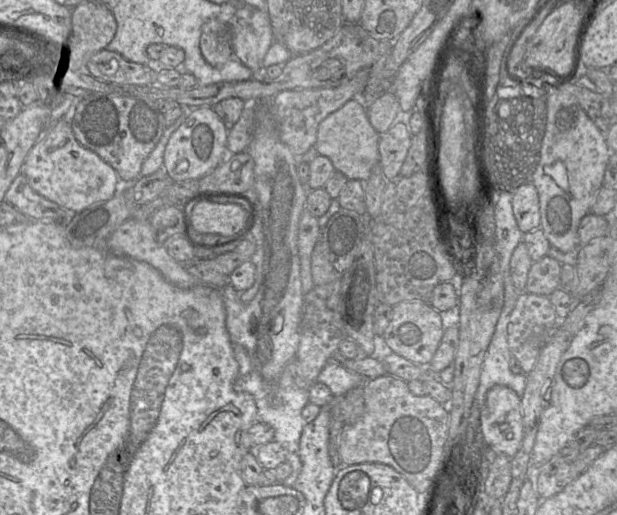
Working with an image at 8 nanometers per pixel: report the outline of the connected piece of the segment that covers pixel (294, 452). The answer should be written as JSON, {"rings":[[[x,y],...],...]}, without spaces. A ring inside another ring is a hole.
{"rings":[[[232,344],[233,355],[239,365],[236,389],[251,394],[257,407],[257,420],[269,424],[274,429],[274,441],[285,450],[286,462],[292,467],[292,474],[282,484],[292,487],[301,470],[302,462],[299,455],[300,438],[304,426],[307,424],[302,416],[304,407],[309,403],[309,390],[299,387],[295,383],[296,362],[289,362],[276,381],[266,381],[253,367],[252,361],[244,347]]]}

